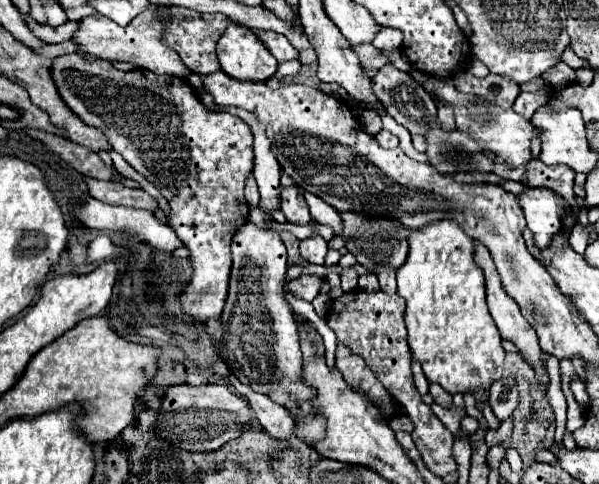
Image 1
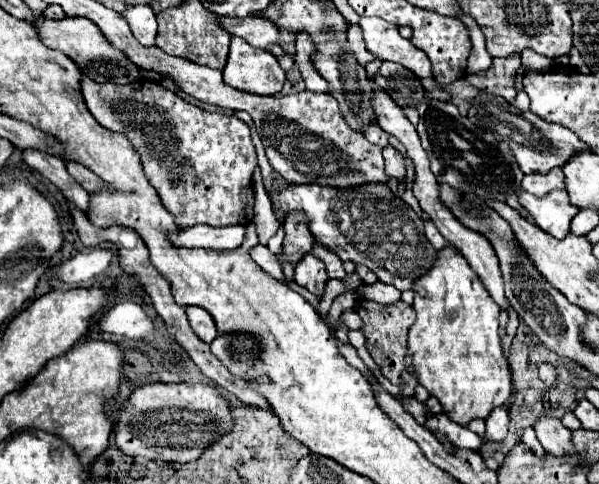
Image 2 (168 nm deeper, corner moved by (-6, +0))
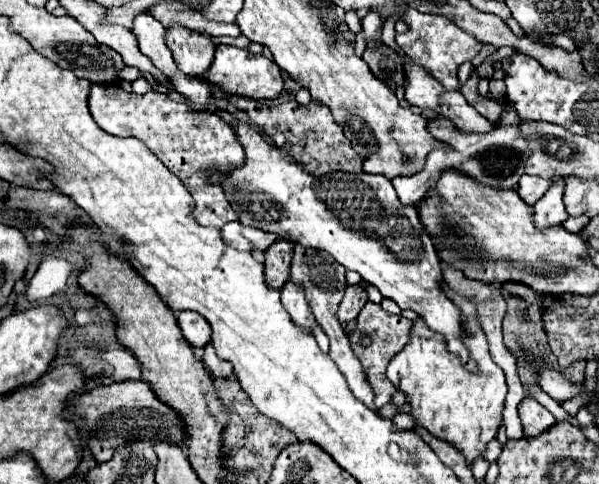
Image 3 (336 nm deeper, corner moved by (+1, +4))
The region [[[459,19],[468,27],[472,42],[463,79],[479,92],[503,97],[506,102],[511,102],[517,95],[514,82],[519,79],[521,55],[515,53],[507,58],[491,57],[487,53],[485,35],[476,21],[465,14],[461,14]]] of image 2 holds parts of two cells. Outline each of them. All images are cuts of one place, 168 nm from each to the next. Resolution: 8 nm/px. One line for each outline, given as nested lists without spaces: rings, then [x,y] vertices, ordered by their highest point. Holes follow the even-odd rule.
[[[461,14],[459,19],[468,27],[470,40],[472,42],[471,55],[467,60],[465,76],[474,75],[485,71],[492,64],[493,57],[487,53],[485,35],[470,15]]]
[[[515,53],[507,58],[493,58],[488,69],[474,75],[463,76],[463,79],[479,92],[503,97],[506,102],[511,102],[517,95],[514,82],[519,79],[520,56]]]

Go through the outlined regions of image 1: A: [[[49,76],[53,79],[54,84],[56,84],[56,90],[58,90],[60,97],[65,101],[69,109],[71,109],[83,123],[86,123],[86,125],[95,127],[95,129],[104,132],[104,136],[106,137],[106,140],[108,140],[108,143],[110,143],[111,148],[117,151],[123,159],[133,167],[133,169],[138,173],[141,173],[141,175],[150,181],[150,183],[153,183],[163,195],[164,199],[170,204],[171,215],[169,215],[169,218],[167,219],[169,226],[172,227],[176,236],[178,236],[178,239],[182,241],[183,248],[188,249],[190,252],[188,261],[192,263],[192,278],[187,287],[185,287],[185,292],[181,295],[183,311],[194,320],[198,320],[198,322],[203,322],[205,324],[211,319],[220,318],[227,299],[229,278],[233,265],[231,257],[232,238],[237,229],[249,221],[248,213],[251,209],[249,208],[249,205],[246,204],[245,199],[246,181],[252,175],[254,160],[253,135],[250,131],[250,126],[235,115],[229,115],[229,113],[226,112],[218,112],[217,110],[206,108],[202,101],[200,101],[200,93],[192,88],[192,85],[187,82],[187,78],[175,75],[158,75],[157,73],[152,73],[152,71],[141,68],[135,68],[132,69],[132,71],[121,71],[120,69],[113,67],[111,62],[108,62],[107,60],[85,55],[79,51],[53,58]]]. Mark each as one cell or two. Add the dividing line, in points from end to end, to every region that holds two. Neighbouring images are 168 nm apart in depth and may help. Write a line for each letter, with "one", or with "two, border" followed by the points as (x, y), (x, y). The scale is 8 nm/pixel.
A: one

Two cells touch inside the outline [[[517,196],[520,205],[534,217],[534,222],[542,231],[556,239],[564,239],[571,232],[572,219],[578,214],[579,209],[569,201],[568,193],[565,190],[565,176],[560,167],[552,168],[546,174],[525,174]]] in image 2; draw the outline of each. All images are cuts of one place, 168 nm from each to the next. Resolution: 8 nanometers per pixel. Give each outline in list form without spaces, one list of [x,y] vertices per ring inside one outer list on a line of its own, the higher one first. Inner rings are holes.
[[[560,167],[552,168],[546,174],[525,174],[521,188],[535,197],[544,197],[557,189],[565,189],[565,176]]]
[[[557,189],[544,197],[535,197],[523,191],[517,191],[519,203],[532,217],[542,231],[556,239],[564,239],[571,232],[571,222],[579,209],[569,201],[565,189]]]

